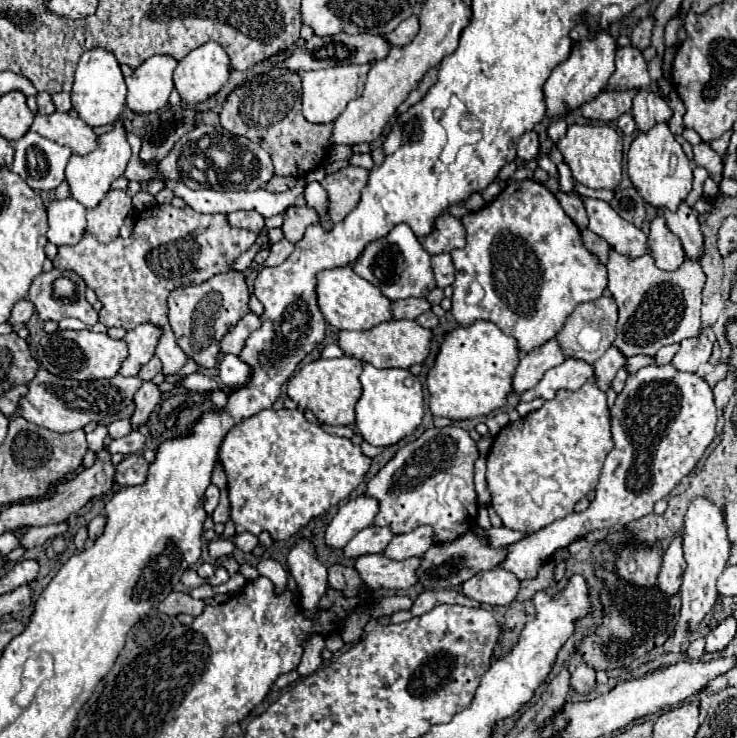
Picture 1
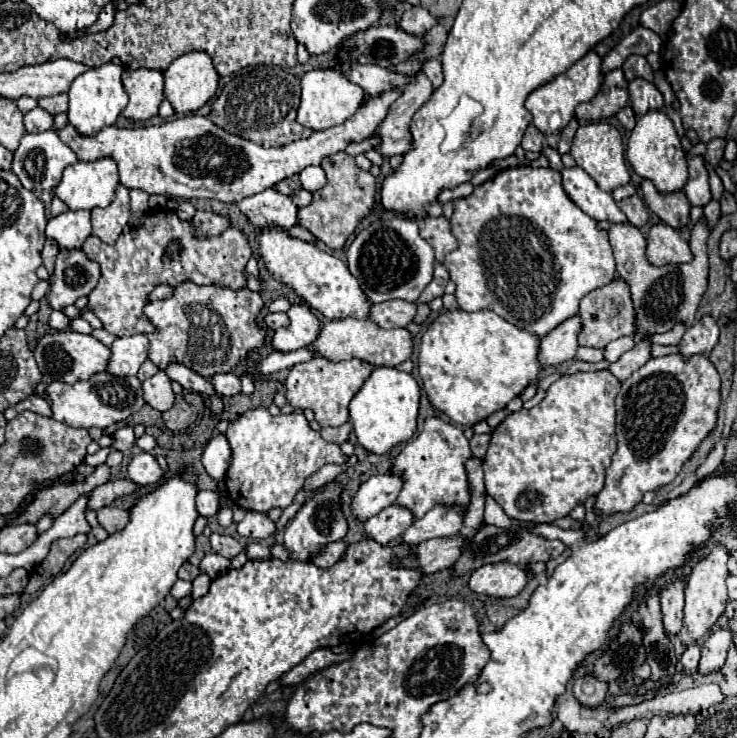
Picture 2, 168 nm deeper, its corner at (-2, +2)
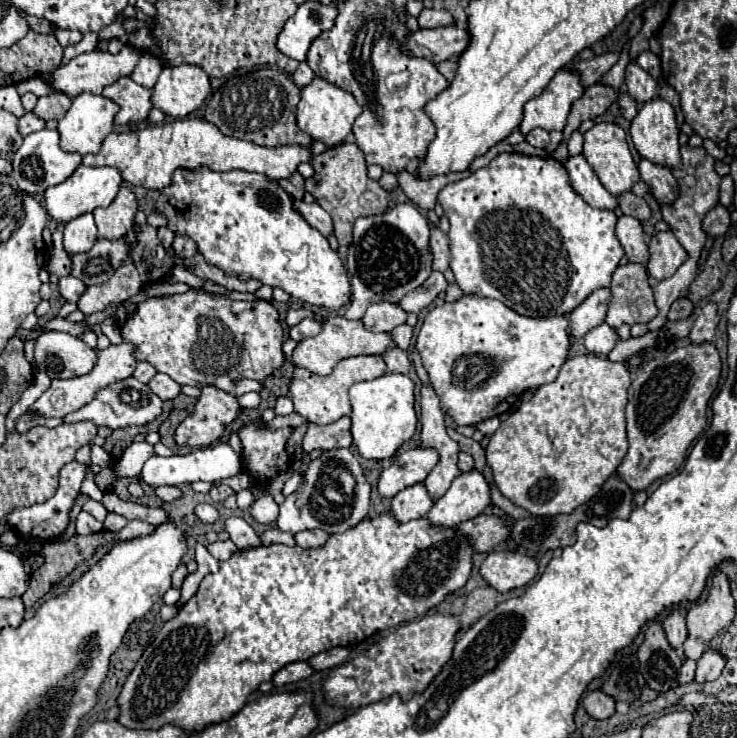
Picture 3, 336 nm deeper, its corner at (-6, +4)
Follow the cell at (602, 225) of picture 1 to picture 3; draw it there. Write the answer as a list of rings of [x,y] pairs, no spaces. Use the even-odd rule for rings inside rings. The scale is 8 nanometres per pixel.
[[[576,155],[576,157],[568,157],[566,161],[566,171],[570,175],[570,185],[572,189],[582,195],[582,199],[590,205],[590,207],[596,207],[596,209],[608,209],[608,211],[614,211],[618,207],[618,201],[612,193],[608,193],[598,175],[594,173],[594,169],[586,163],[586,159],[582,155]]]

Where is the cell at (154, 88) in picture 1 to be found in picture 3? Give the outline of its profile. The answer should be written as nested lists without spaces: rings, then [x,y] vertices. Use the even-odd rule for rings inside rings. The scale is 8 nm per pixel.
[[[120,77],[112,85],[108,85],[102,95],[114,99],[120,105],[120,111],[116,115],[116,123],[126,125],[126,123],[136,123],[148,117],[152,105],[152,93],[154,89],[142,87],[134,83],[130,77]]]

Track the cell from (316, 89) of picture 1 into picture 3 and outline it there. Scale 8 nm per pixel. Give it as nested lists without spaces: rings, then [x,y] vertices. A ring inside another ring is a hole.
[[[314,77],[312,83],[302,89],[302,99],[296,109],[296,121],[298,121],[298,127],[302,131],[306,131],[312,139],[322,141],[326,145],[336,145],[350,137],[352,123],[360,115],[360,111],[362,109],[356,103],[352,93],[336,87],[334,83],[322,79],[322,77]]]

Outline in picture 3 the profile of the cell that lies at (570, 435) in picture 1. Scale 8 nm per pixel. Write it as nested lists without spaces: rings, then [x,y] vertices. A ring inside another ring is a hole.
[[[582,355],[568,359],[556,381],[542,385],[534,397],[522,403],[490,437],[486,459],[500,493],[514,505],[524,507],[532,515],[562,515],[590,501],[616,471],[626,455],[626,389],[632,381],[630,371],[622,363],[612,363],[606,357]]]

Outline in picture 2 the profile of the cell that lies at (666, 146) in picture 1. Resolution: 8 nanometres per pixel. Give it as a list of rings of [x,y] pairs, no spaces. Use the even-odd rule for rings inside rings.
[[[650,111],[650,113],[638,117],[638,121],[636,121],[636,125],[634,125],[634,129],[632,129],[630,137],[628,137],[628,143],[626,143],[626,155],[628,155],[628,161],[634,167],[634,171],[640,177],[650,179],[660,193],[680,191],[684,187],[686,179],[688,179],[686,155],[682,151],[678,135],[676,135],[674,123],[670,121],[670,117],[664,111]],[[668,147],[676,149],[674,161],[668,161],[668,157],[666,157]]]

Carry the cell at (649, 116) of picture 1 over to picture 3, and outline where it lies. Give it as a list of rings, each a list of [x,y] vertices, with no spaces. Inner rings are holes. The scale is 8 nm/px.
[[[630,63],[626,67],[626,91],[628,95],[638,101],[640,105],[646,101],[652,101],[656,97],[656,81],[650,73],[646,73],[642,67],[638,67],[638,63]]]

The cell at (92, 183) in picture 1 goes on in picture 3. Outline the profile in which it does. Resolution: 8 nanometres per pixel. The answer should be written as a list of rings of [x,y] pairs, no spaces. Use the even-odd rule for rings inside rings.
[[[80,165],[64,183],[46,189],[46,211],[56,221],[70,221],[98,207],[108,207],[122,185],[122,175],[116,167],[86,167]]]

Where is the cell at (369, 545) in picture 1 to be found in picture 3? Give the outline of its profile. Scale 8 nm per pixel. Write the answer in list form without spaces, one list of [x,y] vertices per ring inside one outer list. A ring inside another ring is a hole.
[[[420,483],[406,487],[398,495],[394,495],[390,501],[390,513],[398,523],[420,519],[430,511],[430,507],[432,507],[432,499],[426,493],[424,485]]]

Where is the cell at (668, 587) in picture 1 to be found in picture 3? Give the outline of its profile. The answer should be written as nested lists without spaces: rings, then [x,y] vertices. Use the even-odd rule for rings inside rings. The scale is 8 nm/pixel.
[[[672,609],[668,613],[668,617],[664,619],[664,631],[666,631],[670,645],[676,651],[680,651],[682,643],[686,641],[686,619],[684,619],[684,613],[680,609]]]

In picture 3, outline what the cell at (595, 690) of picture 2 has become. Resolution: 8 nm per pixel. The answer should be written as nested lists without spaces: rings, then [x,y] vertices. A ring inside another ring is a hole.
[[[592,689],[584,697],[584,709],[594,719],[608,719],[614,713],[614,699],[602,689]]]

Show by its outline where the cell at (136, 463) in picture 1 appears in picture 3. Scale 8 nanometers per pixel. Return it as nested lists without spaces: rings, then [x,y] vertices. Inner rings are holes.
[[[216,443],[210,447],[202,447],[188,455],[172,455],[172,457],[158,457],[152,455],[142,467],[142,479],[150,487],[158,485],[182,485],[194,481],[222,481],[240,473],[240,455],[230,447],[230,443]]]

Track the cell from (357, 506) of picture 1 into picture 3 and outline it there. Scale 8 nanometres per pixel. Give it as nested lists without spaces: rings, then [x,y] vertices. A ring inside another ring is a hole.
[[[410,449],[398,455],[388,469],[382,471],[378,479],[378,493],[380,497],[394,497],[406,487],[422,483],[426,475],[438,461],[438,453],[434,449]]]

